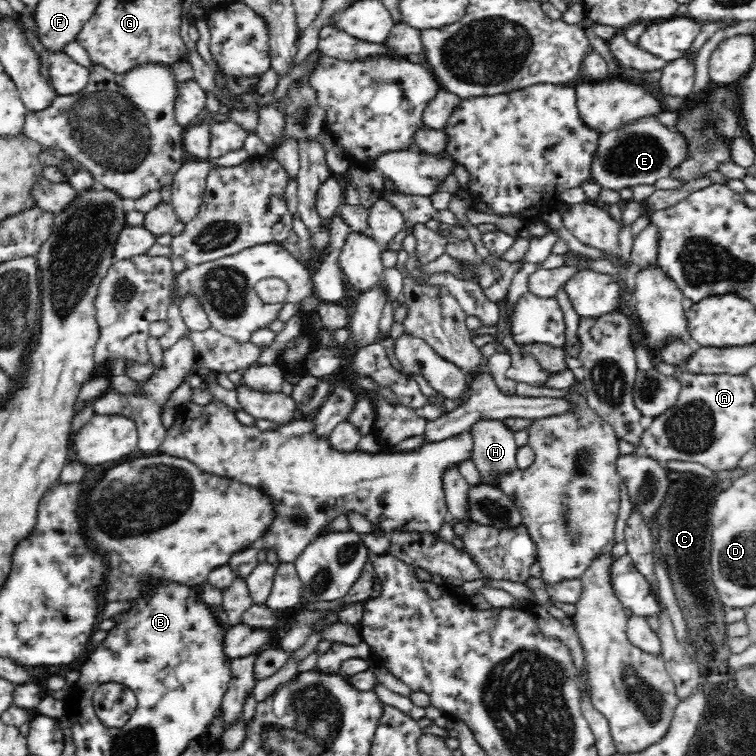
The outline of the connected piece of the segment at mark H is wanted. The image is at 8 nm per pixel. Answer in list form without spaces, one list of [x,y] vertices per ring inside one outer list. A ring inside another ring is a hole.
[[[480,419],[471,426],[474,448],[471,460],[476,464],[482,482],[478,486],[501,486],[502,478],[518,470],[513,430],[503,420]]]

